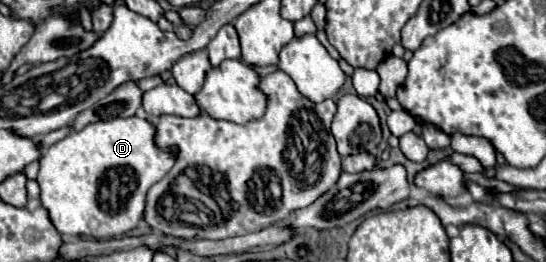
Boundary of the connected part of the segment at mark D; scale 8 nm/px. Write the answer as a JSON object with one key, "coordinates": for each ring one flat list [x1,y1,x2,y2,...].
{"coordinates":[[131,116,121,120,101,120,89,124,79,132,71,132,57,144,51,144,39,160,39,188,41,206,49,212,49,220,55,230,63,236,93,236,97,240,107,240,123,236,137,226,145,210,145,192,161,180,173,166,175,152,161,152,153,144,153,124,145,118]]}

